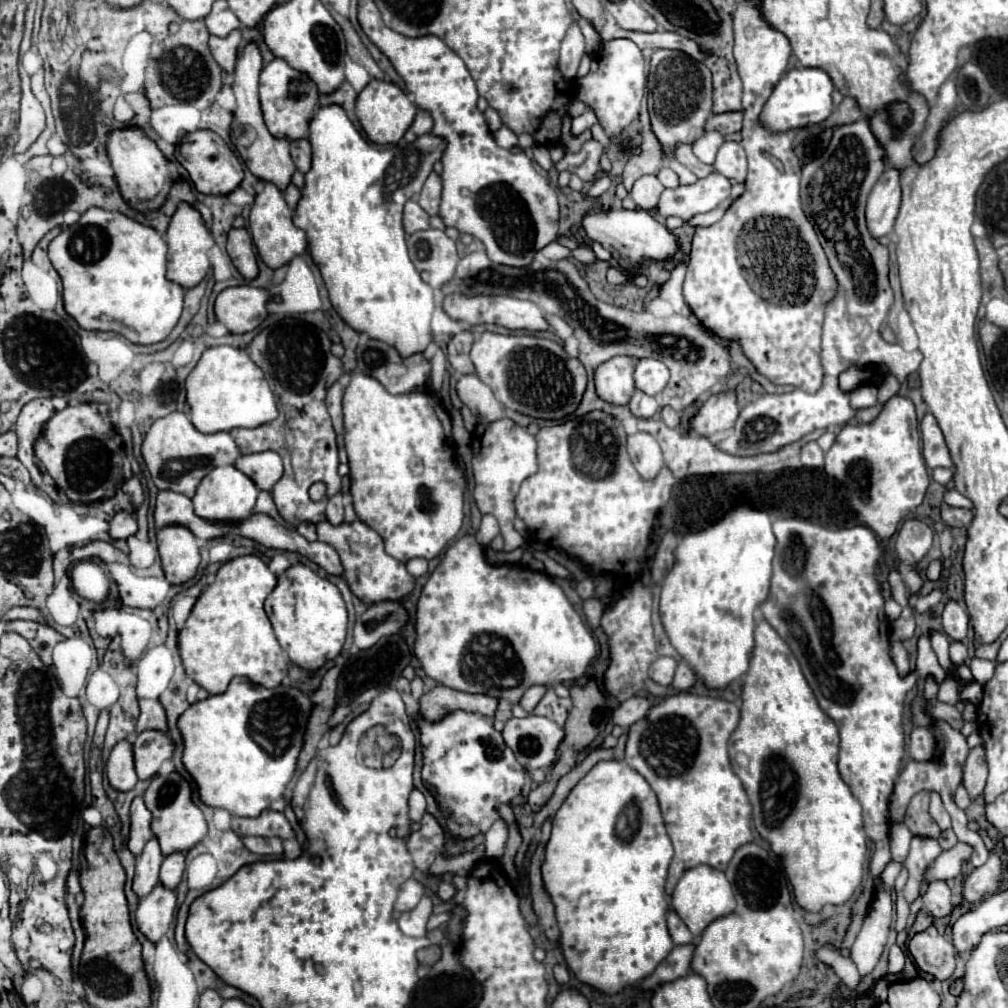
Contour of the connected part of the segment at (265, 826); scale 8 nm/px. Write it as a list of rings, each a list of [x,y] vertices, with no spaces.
[[[266,809],[260,817],[248,819],[248,817],[232,817],[232,831],[240,837],[246,835],[260,835],[260,837],[282,837],[282,839],[294,839],[296,833],[290,827],[284,813]]]

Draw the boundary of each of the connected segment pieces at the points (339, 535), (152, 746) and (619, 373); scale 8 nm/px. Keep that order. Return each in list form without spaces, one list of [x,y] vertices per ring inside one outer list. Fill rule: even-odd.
[[[356,519],[352,523],[340,523],[340,525],[332,525],[328,521],[320,521],[316,525],[318,529],[318,541],[332,545],[342,561],[344,573],[342,577],[346,579],[350,591],[366,605],[378,603],[378,601],[386,601],[386,599],[402,599],[408,593],[414,591],[416,579],[406,571],[406,565],[400,563],[398,559],[390,557],[384,551],[384,543],[382,537],[364,521]]]
[[[142,731],[134,741],[134,767],[138,779],[150,779],[158,773],[164,761],[174,755],[174,741],[164,731]]]
[[[616,355],[602,363],[594,375],[598,397],[612,405],[628,405],[636,391],[632,377],[636,363],[630,355]]]

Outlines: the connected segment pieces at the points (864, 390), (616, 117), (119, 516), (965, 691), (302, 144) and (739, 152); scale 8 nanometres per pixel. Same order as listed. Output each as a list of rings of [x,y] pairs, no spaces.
[[[868,383],[858,387],[856,391],[850,393],[850,405],[852,409],[862,409],[862,407],[872,407],[878,403],[878,387]]]
[[[626,37],[604,41],[596,55],[592,55],[592,69],[586,77],[576,79],[576,97],[592,105],[606,135],[618,135],[632,119],[638,117],[640,101],[646,91],[646,63],[640,47]]]
[[[120,511],[110,521],[110,537],[112,539],[128,539],[136,531],[138,531],[138,525],[136,525],[136,515],[134,513]]]
[[[966,681],[960,689],[960,701],[972,703],[974,707],[978,707],[982,701],[982,685],[978,681]]]
[[[294,139],[290,141],[290,153],[296,167],[306,173],[310,169],[310,143],[308,139]]]
[[[724,141],[718,149],[714,169],[736,183],[744,183],[746,179],[746,153],[744,147],[736,141]]]

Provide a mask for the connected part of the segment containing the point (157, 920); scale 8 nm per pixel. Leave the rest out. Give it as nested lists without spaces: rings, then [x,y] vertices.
[[[158,883],[150,891],[150,895],[140,899],[136,911],[136,923],[152,943],[156,943],[168,931],[170,923],[174,921],[176,905],[178,905],[176,891],[164,887],[162,883]]]

